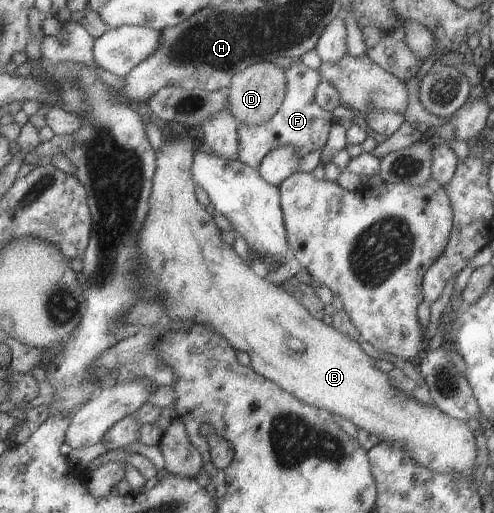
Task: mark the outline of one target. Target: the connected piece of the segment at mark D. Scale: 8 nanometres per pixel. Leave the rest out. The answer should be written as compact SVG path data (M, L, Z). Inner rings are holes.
M258 62L245 67L231 77L225 89L226 104L233 118L248 125L265 124L281 106L285 91L286 78L283 70L270 62Z

